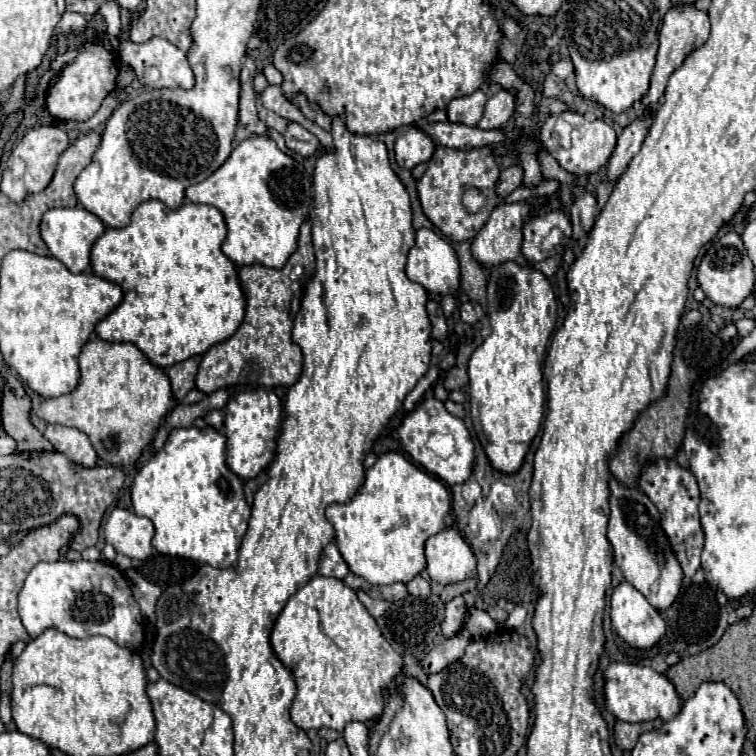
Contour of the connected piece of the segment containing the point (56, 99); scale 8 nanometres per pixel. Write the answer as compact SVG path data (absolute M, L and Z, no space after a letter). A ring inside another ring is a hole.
M86 43L86 47L78 53L74 63L66 65L60 73L60 79L48 91L46 107L52 117L62 121L86 121L90 119L102 105L104 97L114 91L118 75L118 59L114 53L106 51L102 45Z

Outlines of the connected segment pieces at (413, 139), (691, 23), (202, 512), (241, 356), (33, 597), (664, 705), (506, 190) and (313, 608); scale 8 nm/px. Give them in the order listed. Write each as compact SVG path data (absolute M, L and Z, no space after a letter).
M410 127L406 133L402 133L396 139L394 153L396 153L396 163L402 169L414 169L418 163L424 163L432 157L436 145L428 135L424 135L418 127Z
M684 5L684 7L672 7L666 17L664 17L664 25L660 29L660 49L658 49L658 57L656 57L656 65L654 65L654 73L650 77L650 89L648 93L642 97L642 105L644 105L644 113L652 113L658 109L660 101L662 101L662 95L664 95L664 89L666 89L666 83L668 83L668 77L686 61L686 57L702 47L708 39L708 33L710 33L710 21L708 21L708 15L704 11L698 11L694 9L694 5Z
M188 427L188 429L172 429L166 445L156 451L150 461L136 473L130 497L136 515L148 517L154 523L156 535L152 545L162 555L184 557L198 563L206 563L212 567L236 567L238 565L238 549L242 537L248 527L250 507L244 501L242 481L226 467L226 439L212 427Z
M306 219L300 227L298 249L290 255L282 269L270 269L262 265L240 267L238 279L242 293L246 297L246 315L238 331L208 349L202 355L198 373L196 373L196 389L210 395L228 385L252 385L252 387L290 387L298 381L302 371L302 351L292 343L292 299L294 287L290 279L290 271L296 265L304 269L314 269L314 249L312 249L312 223Z
M80 559L38 563L28 573L18 593L18 613L30 639L36 639L48 627L54 627L76 639L108 635L116 645L130 651L138 651L144 643L144 621L128 579L122 571L104 561L88 563Z
M614 661L604 671L604 707L616 719L626 723L642 723L656 717L666 721L680 711L680 697L674 685L652 667Z
M510 165L508 169L504 169L500 173L500 179L498 179L498 185L496 185L496 193L500 197L506 197L520 185L522 185L522 169L518 165Z
M312 577L298 593L294 593L282 613L278 615L270 645L286 669L292 671L296 681L296 697L290 709L290 719L304 731L308 729L334 729L342 733L350 721L372 721L382 713L382 689L394 685L394 677L402 673L402 657L382 639L378 625L368 611L358 603L356 593L334 577Z

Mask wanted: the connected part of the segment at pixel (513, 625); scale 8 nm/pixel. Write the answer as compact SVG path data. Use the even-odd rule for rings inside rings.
M516 606L514 610L509 614L507 620L505 620L505 627L511 629L517 629L520 627L526 620L527 612L521 606Z

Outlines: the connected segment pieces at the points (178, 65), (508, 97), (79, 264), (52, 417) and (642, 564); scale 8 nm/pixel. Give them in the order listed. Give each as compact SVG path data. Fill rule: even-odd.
M154 37L146 43L140 43L140 45L132 43L132 41L120 43L120 59L126 61L134 69L136 79L148 87L154 87L154 89L162 89L162 87L190 89L194 85L194 73L186 61L186 53L162 37Z
M502 89L488 99L486 109L484 109L484 117L476 127L484 129L484 131L500 129L508 123L508 119L512 115L514 115L514 95L510 91Z
M72 207L72 209L48 209L42 215L40 223L40 235L50 251L52 257L56 257L68 271L82 273L90 265L90 249L94 241L104 233L104 223L86 211L84 207Z
M92 337L82 347L78 365L80 365L78 387L72 393L54 399L44 399L36 415L46 423L76 427L82 433L86 433L98 457L108 465L120 469L134 465L142 455L142 451L150 445L154 431L158 429L166 413L176 405L176 401L170 397L170 381L166 379L166 373L158 367L152 367L148 359L142 355L142 351L138 351L138 347L134 347L132 343L108 343L98 337Z
M610 479L610 521L608 541L614 551L614 561L620 567L624 579L638 587L650 603L658 609L670 607L680 593L682 569L674 559L670 543L660 527L660 515L654 503L638 491L638 487L626 487L616 479Z

